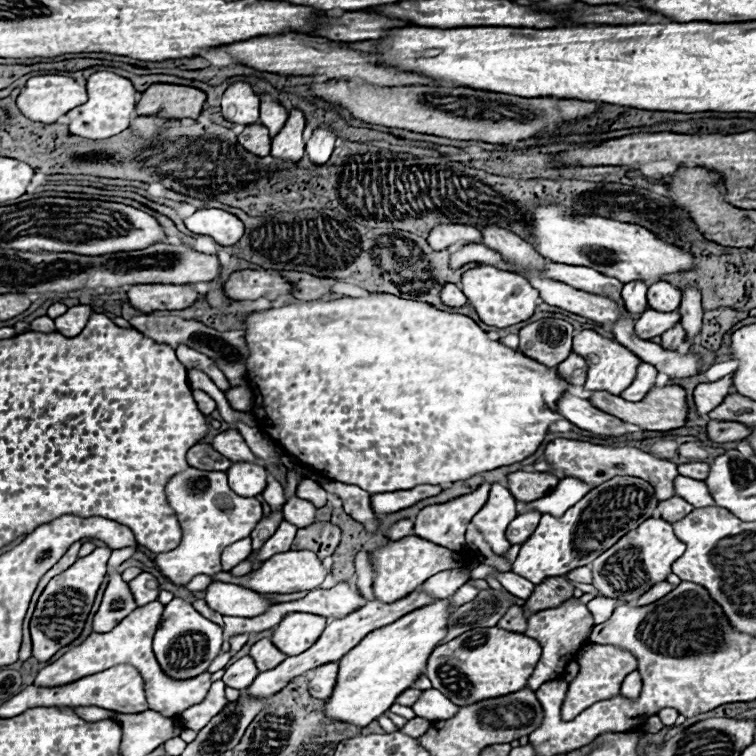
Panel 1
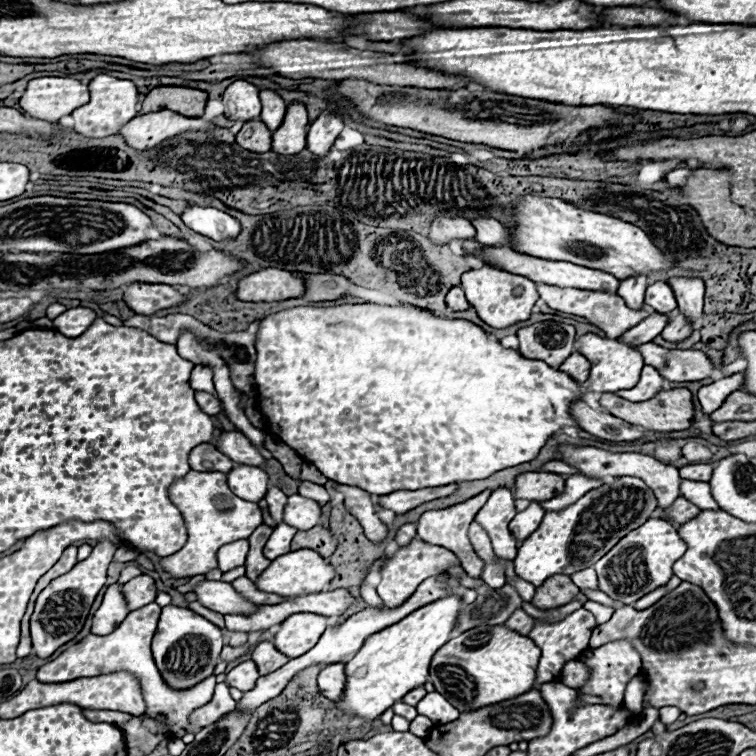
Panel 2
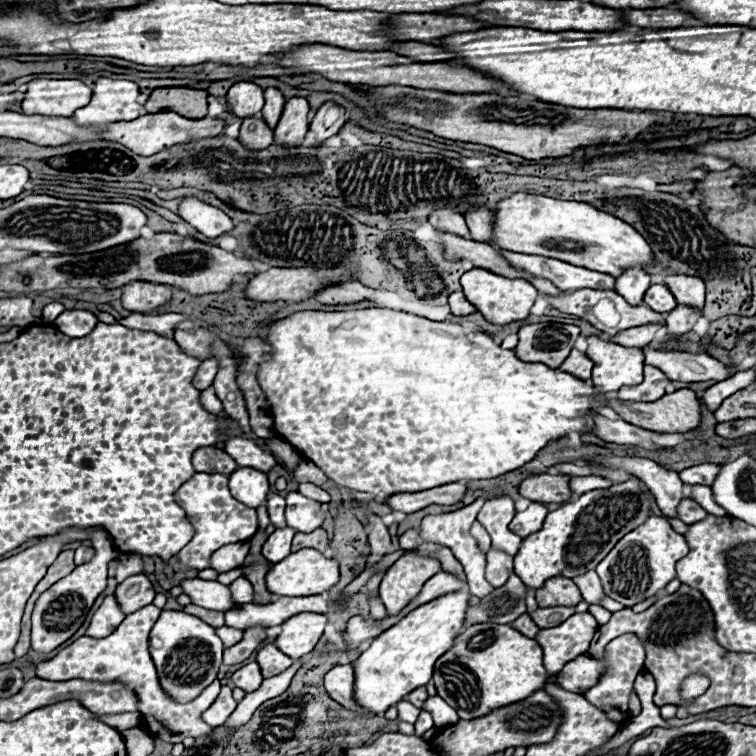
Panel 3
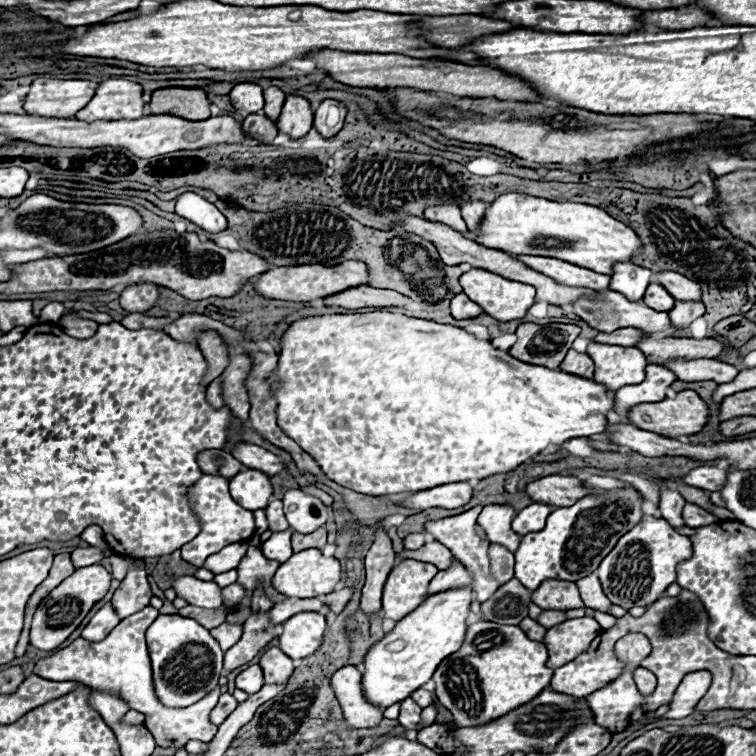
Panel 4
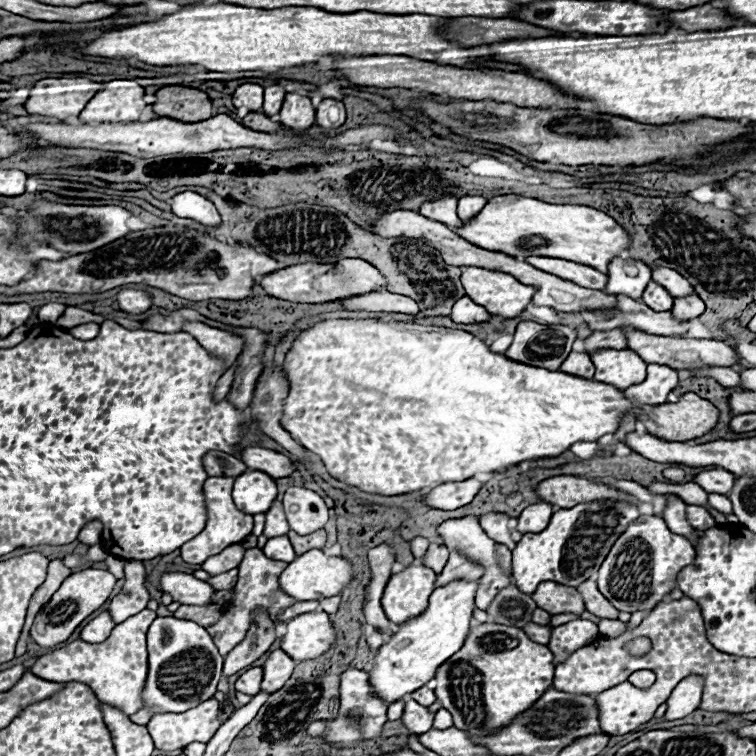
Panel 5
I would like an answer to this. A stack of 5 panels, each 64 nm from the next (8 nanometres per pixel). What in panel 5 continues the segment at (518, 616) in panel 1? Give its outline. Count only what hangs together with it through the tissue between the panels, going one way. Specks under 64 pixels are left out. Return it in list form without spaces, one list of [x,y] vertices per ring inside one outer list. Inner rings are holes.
[[[528,622],[524,626],[524,632],[528,634],[528,638],[532,638],[538,644],[548,644],[548,636],[550,636],[550,626],[540,626],[534,622]]]

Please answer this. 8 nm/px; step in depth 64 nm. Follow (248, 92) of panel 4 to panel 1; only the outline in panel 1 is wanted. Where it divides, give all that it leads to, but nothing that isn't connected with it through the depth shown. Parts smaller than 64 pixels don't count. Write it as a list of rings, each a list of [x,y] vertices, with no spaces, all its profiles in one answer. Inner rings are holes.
[[[244,82],[232,84],[222,96],[222,114],[234,124],[256,124],[260,100]]]

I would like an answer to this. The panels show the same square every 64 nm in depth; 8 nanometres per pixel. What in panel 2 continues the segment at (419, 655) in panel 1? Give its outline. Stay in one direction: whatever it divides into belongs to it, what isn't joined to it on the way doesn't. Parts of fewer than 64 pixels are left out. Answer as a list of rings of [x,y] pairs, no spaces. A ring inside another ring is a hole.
[[[446,596],[436,600],[436,604],[418,608],[390,628],[368,636],[356,656],[344,664],[346,686],[340,700],[336,700],[336,708],[364,720],[376,720],[412,688],[422,686],[428,680],[428,664],[434,652],[450,640],[460,606],[460,596]]]

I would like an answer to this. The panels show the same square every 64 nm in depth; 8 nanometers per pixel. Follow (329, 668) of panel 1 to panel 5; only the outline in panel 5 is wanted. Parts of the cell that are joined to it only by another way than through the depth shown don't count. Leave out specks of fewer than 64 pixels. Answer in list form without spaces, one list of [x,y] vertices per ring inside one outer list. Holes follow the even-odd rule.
[[[348,668],[340,674],[340,712],[334,722],[312,722],[308,726],[310,736],[324,736],[326,742],[336,744],[338,748],[358,744],[368,738],[376,738],[382,732],[386,718],[386,704],[384,700],[376,700],[372,696],[372,688],[368,688],[368,674],[358,668]]]

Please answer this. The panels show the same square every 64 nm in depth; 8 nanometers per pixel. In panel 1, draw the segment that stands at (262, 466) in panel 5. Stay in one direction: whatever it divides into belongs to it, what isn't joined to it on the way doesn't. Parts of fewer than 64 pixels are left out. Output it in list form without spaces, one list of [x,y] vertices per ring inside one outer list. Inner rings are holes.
[[[224,430],[212,438],[212,448],[232,462],[256,462],[238,430]]]

